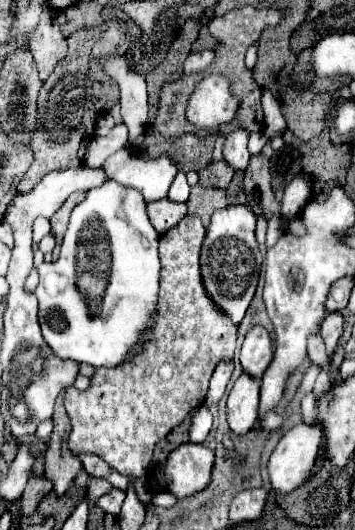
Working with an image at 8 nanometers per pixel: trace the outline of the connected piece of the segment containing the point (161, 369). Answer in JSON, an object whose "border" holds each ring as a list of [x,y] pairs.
{"border":[[[186,214],[174,228],[160,236],[160,260],[162,260],[162,278],[158,294],[158,316],[156,330],[152,330],[152,342],[148,350],[136,358],[136,362],[120,368],[98,368],[92,376],[88,390],[80,392],[68,388],[64,396],[66,412],[72,420],[70,432],[70,450],[74,454],[88,452],[100,454],[112,468],[130,478],[146,476],[146,470],[152,462],[154,446],[162,440],[174,426],[178,426],[196,406],[202,406],[208,380],[220,360],[226,360],[234,354],[236,346],[236,326],[228,318],[220,316],[220,310],[212,306],[212,300],[204,294],[200,282],[200,246],[204,242],[206,228],[202,226],[196,214]]]}

